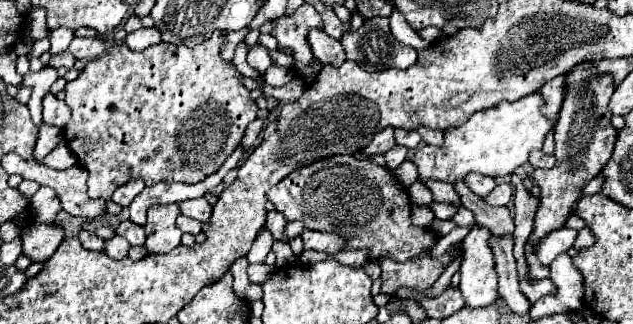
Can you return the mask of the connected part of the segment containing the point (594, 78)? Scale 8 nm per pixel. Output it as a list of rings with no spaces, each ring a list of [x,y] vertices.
[[[583,61],[575,65],[565,77],[565,99],[553,131],[555,157],[559,163],[553,169],[535,169],[533,173],[541,195],[535,215],[535,227],[527,239],[531,243],[531,253],[535,251],[537,243],[551,231],[565,227],[565,221],[571,215],[575,203],[583,197],[583,187],[607,165],[617,141],[617,129],[611,125],[613,113],[607,109],[609,99],[615,91],[613,77],[607,73],[595,73],[589,67],[591,63]]]

